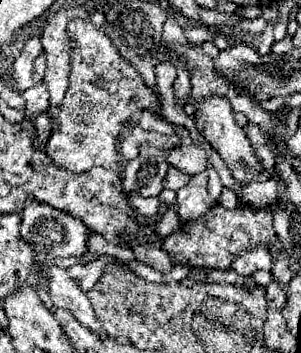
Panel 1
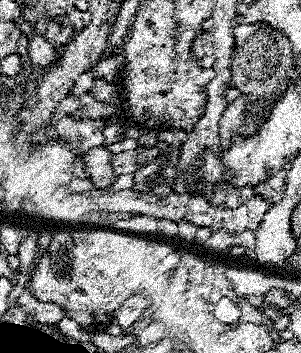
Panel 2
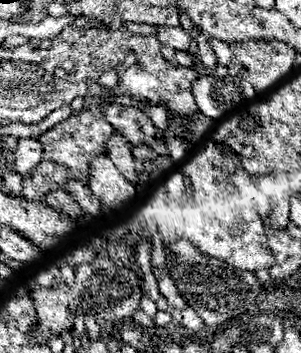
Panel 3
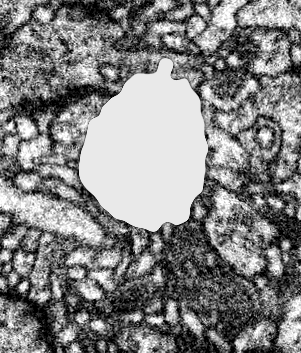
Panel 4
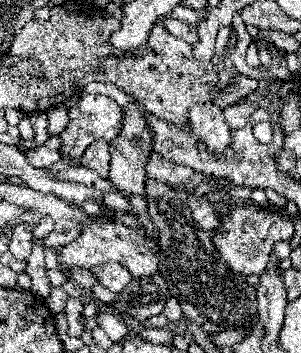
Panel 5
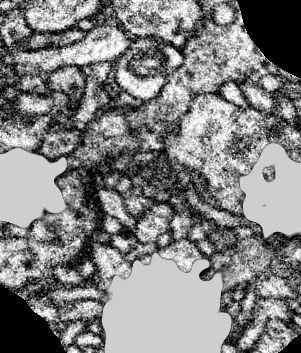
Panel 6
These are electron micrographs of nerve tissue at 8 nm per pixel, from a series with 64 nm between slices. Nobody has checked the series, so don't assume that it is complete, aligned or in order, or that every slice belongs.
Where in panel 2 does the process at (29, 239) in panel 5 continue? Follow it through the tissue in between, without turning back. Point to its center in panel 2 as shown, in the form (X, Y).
(41, 54)

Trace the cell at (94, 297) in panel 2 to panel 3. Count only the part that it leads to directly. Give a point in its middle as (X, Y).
(225, 223)

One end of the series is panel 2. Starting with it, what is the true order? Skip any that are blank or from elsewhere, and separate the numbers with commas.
2, 6, 1, 3, 4, 5

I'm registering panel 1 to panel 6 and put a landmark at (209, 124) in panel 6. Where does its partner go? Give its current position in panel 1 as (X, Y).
(77, 149)

